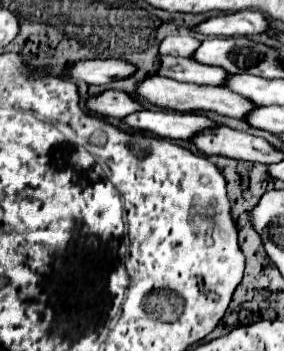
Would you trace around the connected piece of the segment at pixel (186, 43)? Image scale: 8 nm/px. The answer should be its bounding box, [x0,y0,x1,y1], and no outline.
[160,36,200,58]

